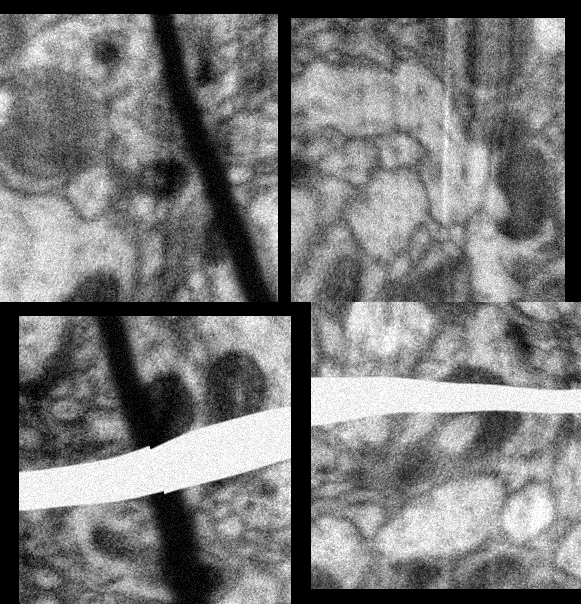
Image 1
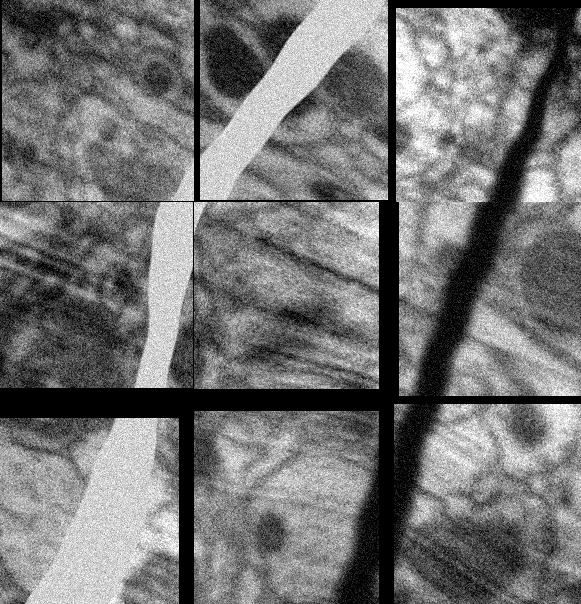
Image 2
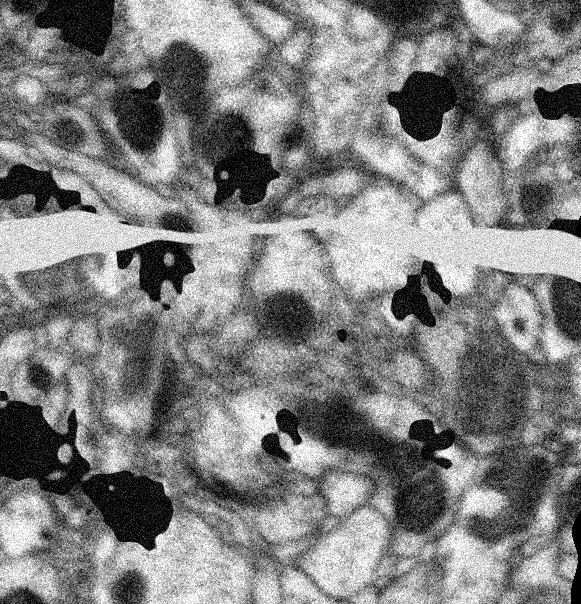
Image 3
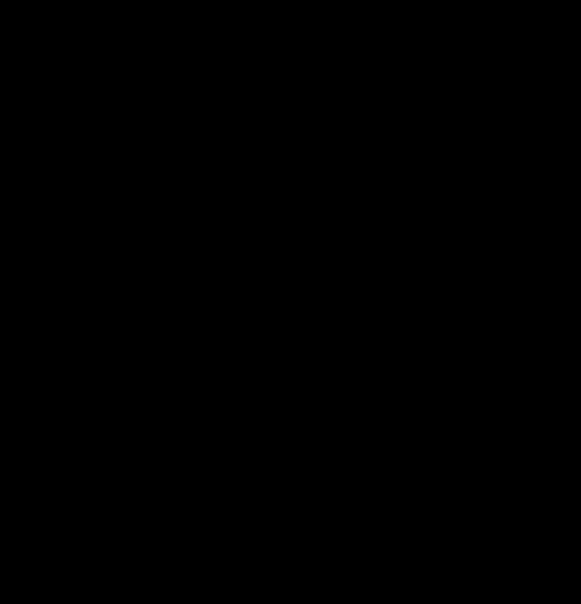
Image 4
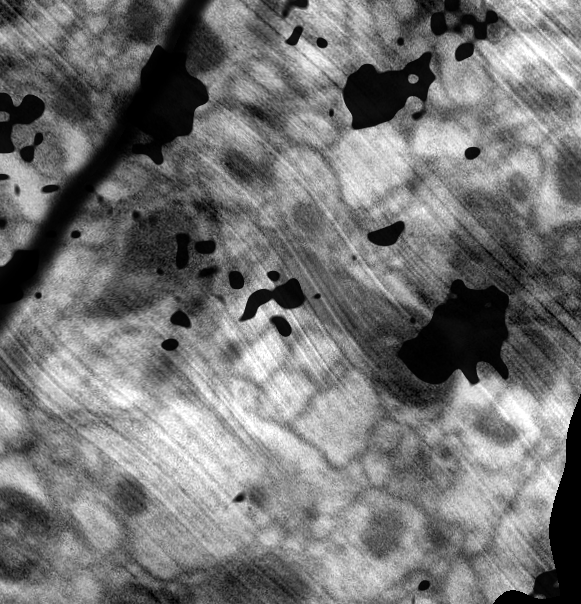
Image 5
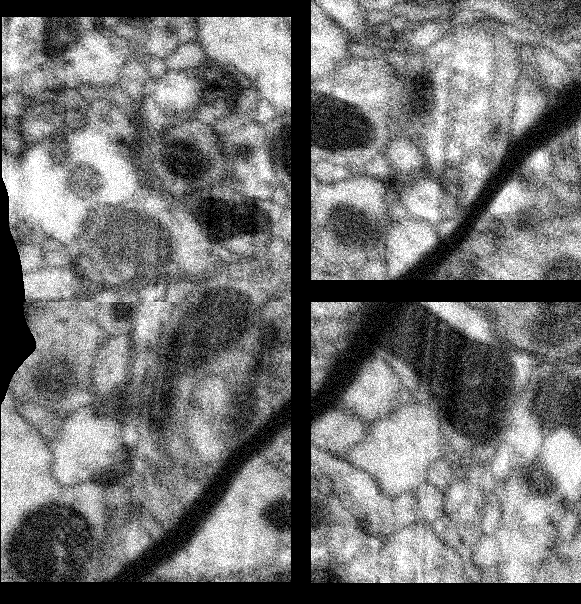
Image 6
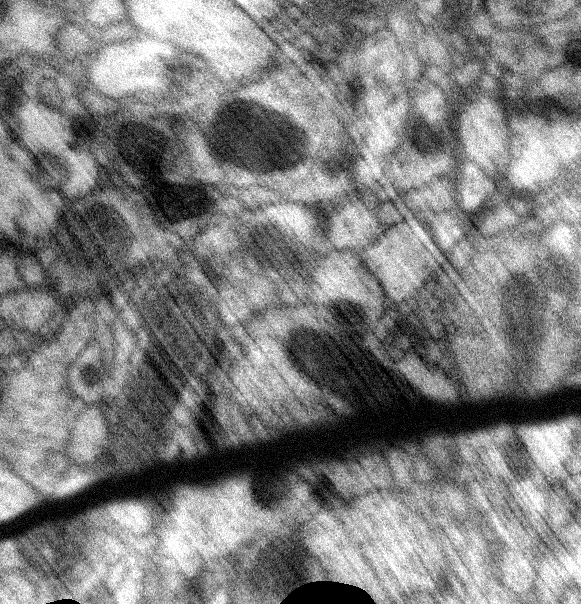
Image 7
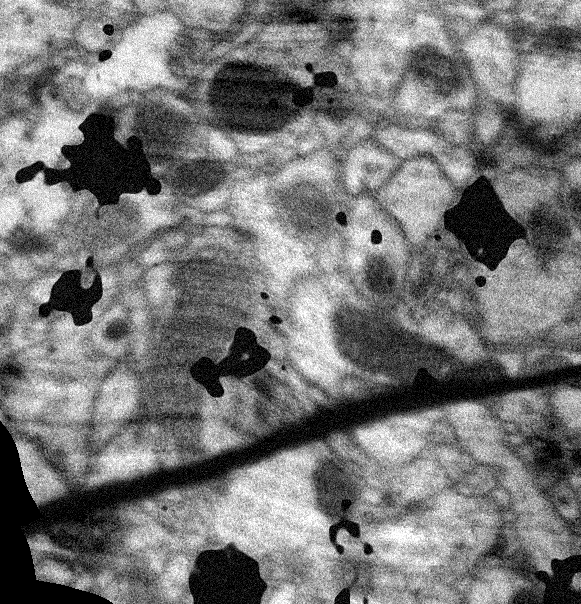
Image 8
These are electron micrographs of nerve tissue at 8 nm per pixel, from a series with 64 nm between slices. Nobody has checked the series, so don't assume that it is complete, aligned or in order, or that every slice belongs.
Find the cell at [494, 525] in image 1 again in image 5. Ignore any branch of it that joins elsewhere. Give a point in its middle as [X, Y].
[369, 164]

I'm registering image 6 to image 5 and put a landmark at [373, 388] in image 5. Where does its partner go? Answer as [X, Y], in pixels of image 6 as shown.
[444, 426]

